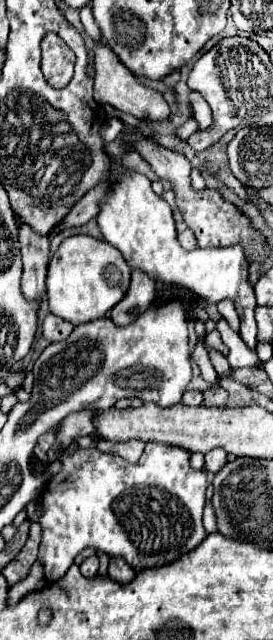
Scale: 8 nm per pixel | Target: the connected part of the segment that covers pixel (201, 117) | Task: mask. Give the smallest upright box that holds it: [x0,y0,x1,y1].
[190,92,212,130]

